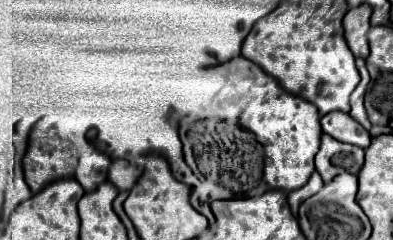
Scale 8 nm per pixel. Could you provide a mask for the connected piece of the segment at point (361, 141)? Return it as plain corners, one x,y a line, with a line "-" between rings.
332,112
322,116
322,130
326,134
330,134
332,138
346,142
346,144
354,144
360,148
368,148
370,146
370,134
368,130
364,130
350,114
346,112

